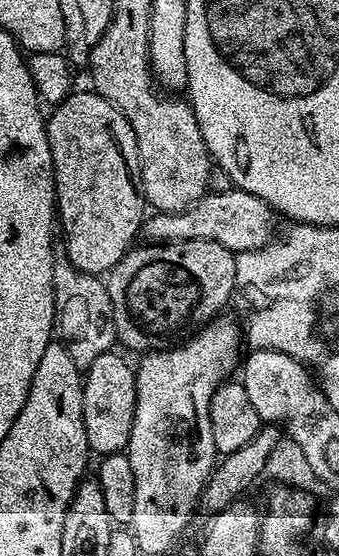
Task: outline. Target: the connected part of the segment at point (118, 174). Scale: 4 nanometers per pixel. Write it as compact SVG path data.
M73 90L72 94L67 95L62 102L55 104L51 108L52 115L50 111L46 122L48 124L48 140L50 141L52 164L54 165L54 177L56 178L58 227L59 230L60 227L64 230L64 247L68 250L66 258L78 270L85 271L87 275L100 277L111 271L114 265L118 265L118 261L122 261L122 257L128 254L130 248L137 242L138 234L141 232L142 224L146 218L146 200L144 192L140 189L140 158L138 157L138 141L134 137L134 129L130 129L126 117L122 117L122 113L118 113L118 109L114 109L114 105L110 105L110 101L106 101L103 97L97 95L95 90L87 90Z

